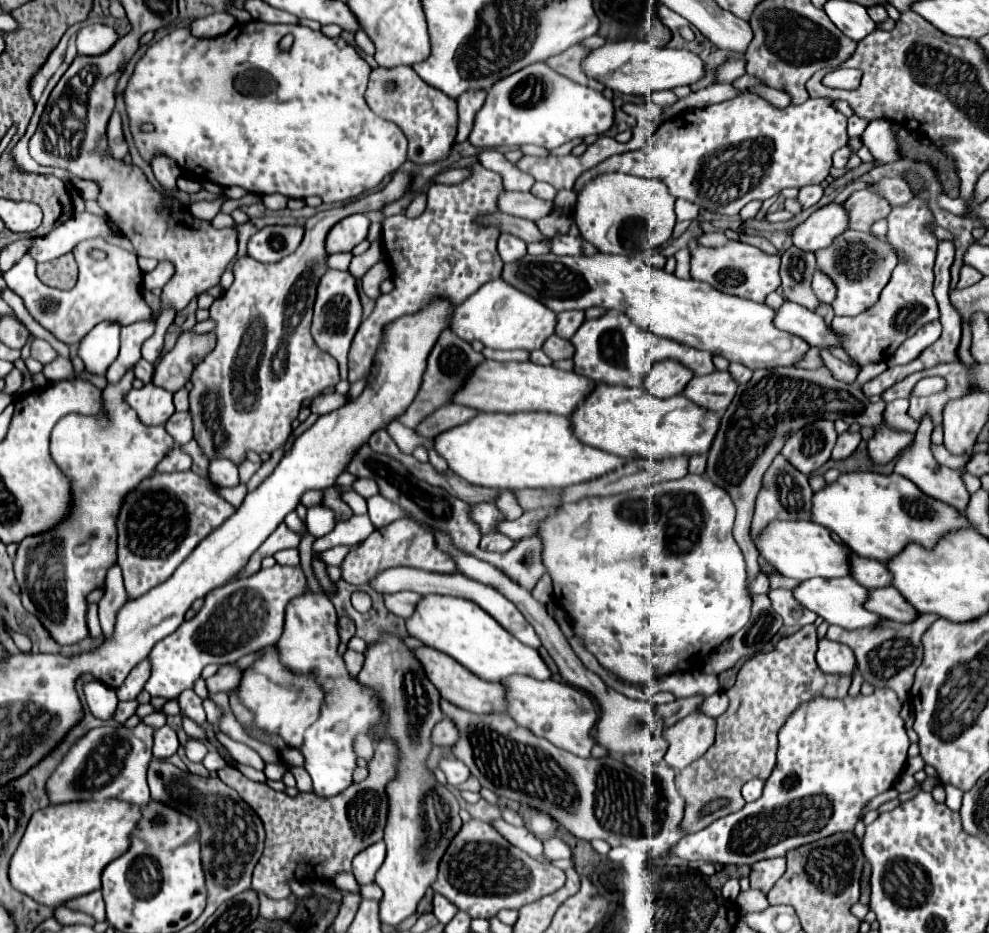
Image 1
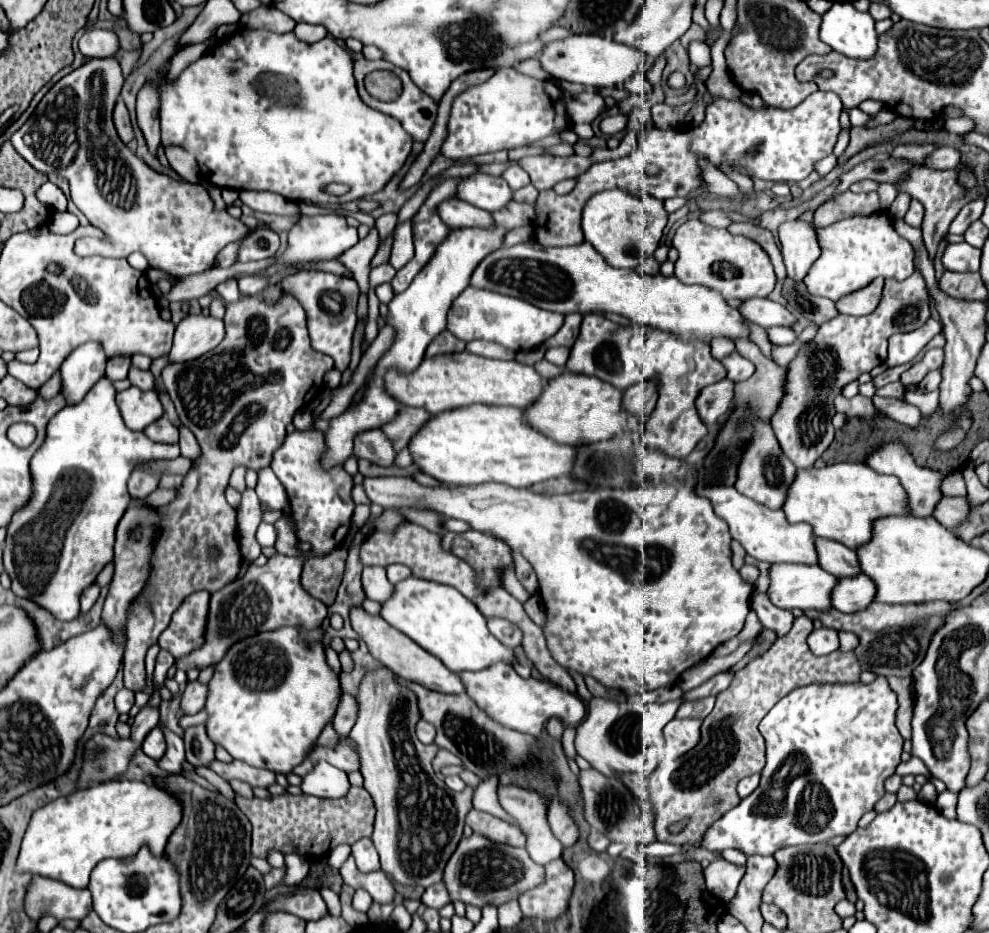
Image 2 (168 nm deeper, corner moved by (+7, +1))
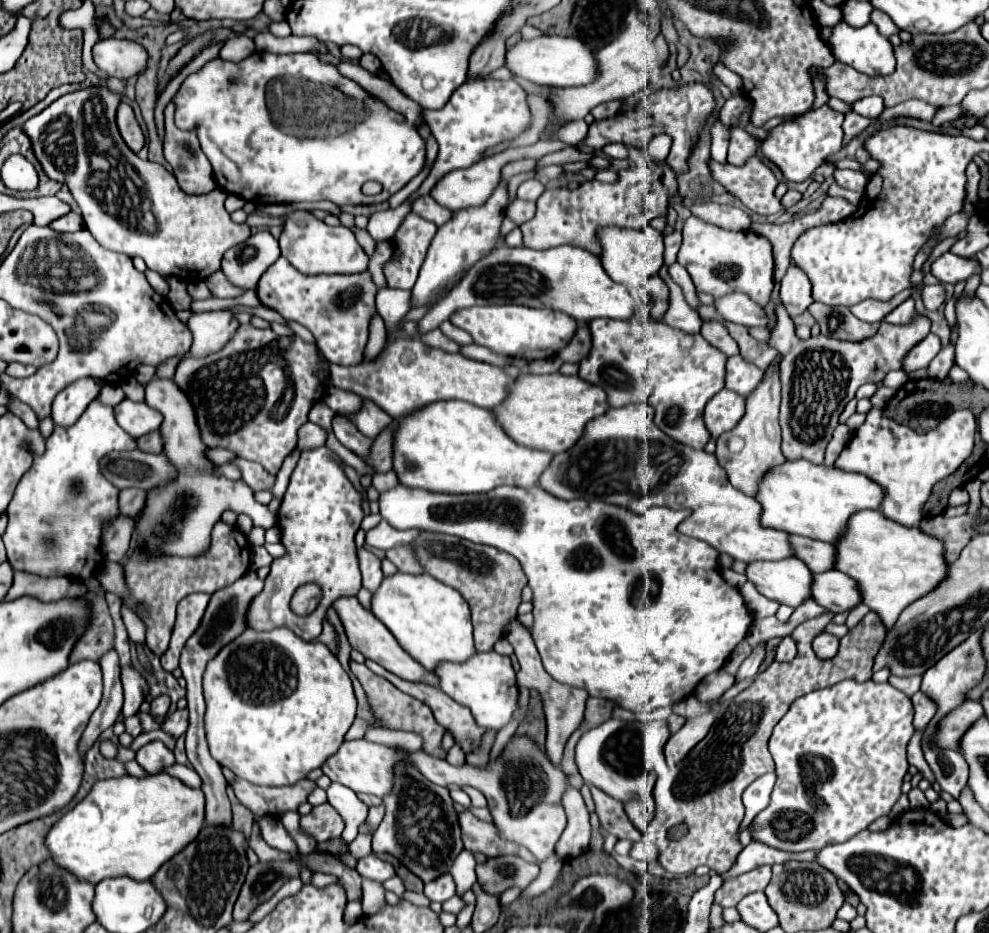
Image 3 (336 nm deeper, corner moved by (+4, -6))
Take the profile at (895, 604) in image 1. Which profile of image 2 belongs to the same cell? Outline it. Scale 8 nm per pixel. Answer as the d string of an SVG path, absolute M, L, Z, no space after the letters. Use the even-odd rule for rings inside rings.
M855 576L851 580L839 580L839 588L835 588L835 608L839 612L859 612L865 610L877 594L877 586L869 576Z

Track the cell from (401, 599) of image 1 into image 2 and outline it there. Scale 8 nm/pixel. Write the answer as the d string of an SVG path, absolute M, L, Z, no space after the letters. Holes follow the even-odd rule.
M363 568L361 580L363 580L363 590L367 598L379 604L387 602L395 592L393 584L385 576L385 568Z

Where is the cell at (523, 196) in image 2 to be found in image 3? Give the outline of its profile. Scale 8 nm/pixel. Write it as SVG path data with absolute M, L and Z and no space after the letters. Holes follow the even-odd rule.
M514 199L508 209L506 209L506 215L514 221L514 225L522 225L526 221L530 221L536 213L536 203L532 201L520 201L520 199Z

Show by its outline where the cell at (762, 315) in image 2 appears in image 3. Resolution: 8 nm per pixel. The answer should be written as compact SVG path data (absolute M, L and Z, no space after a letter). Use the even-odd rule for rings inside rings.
M730 293L730 295L718 297L714 303L714 309L718 311L720 317L740 323L740 325L746 325L746 327L752 327L752 325L764 327L768 323L764 309L758 307L744 293Z

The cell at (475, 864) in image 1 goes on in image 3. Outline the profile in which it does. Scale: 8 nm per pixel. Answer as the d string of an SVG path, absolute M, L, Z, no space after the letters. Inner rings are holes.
M514 855L494 857L482 865L476 865L478 883L486 893L492 895L500 895L514 885L526 889L538 877L538 873L540 873L538 865L528 863Z

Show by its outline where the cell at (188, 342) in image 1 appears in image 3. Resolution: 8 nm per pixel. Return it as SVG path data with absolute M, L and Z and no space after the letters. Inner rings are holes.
M220 309L220 311L194 313L188 319L188 327L194 335L190 355L206 357L208 353L220 351L230 341L230 337L236 333L240 323L232 311Z

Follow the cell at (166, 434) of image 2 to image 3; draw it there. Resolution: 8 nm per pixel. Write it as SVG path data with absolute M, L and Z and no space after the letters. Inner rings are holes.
M160 431L142 435L140 439L136 439L136 445L140 451L144 453L160 453L162 451L162 439L160 439Z

